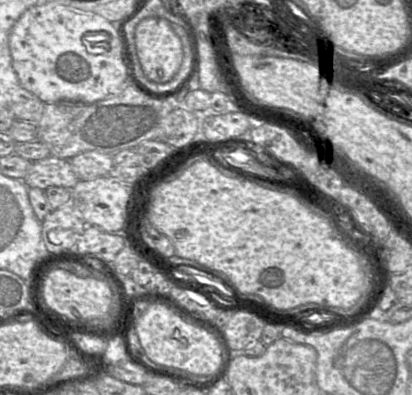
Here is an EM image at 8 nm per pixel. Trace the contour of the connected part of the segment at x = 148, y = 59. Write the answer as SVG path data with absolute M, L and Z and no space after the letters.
M147 17L134 31L136 53L145 77L166 83L180 77L184 59L183 45L171 22L164 18Z

